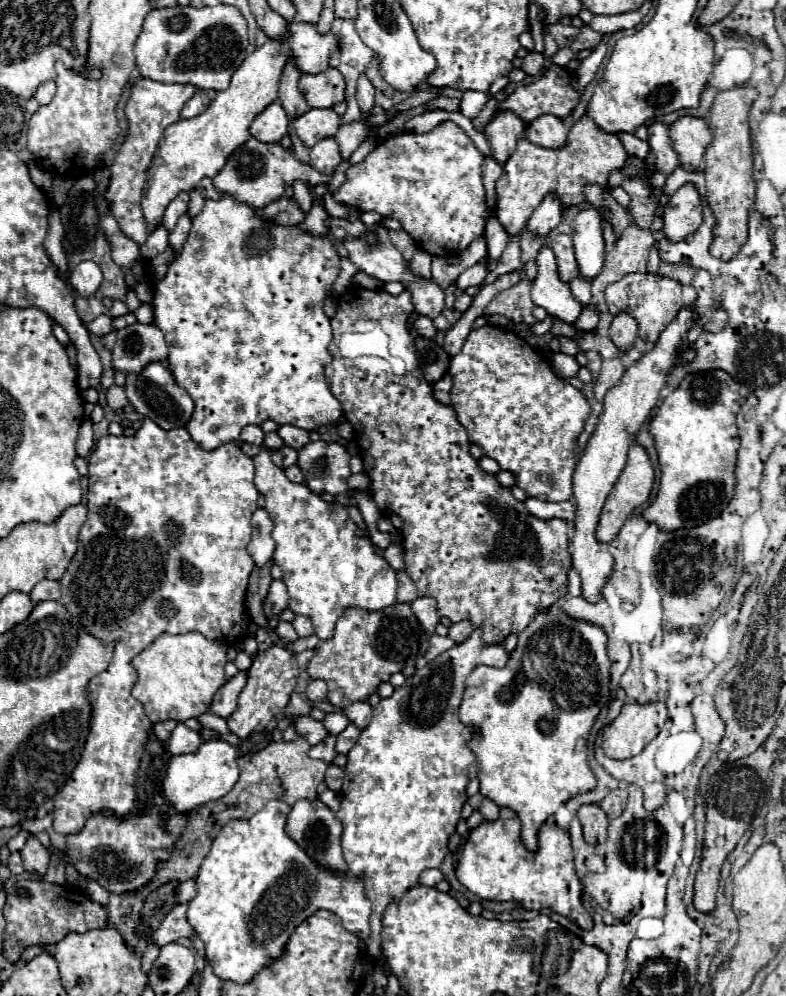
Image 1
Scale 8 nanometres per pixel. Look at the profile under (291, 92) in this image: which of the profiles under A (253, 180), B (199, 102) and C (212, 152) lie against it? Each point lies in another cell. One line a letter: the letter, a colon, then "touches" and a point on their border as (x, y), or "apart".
A: apart
B: apart
C: touches (283, 72)

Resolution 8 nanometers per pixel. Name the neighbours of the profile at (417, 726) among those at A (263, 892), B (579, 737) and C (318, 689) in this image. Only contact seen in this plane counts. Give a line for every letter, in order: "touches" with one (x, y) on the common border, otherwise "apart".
A: touches (366, 896)
B: touches (461, 704)
C: apart

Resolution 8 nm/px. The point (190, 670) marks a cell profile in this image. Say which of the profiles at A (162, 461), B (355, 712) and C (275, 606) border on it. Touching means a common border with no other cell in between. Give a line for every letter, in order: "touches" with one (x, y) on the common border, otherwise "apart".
A: touches (150, 645)
B: apart
C: apart

